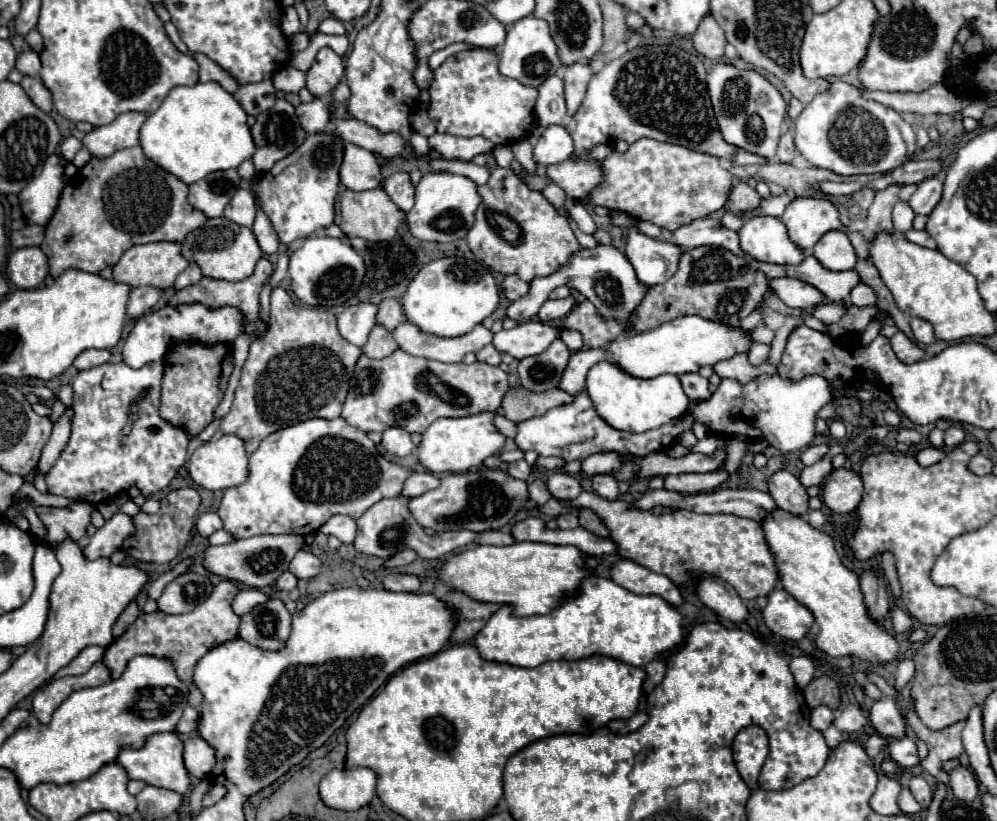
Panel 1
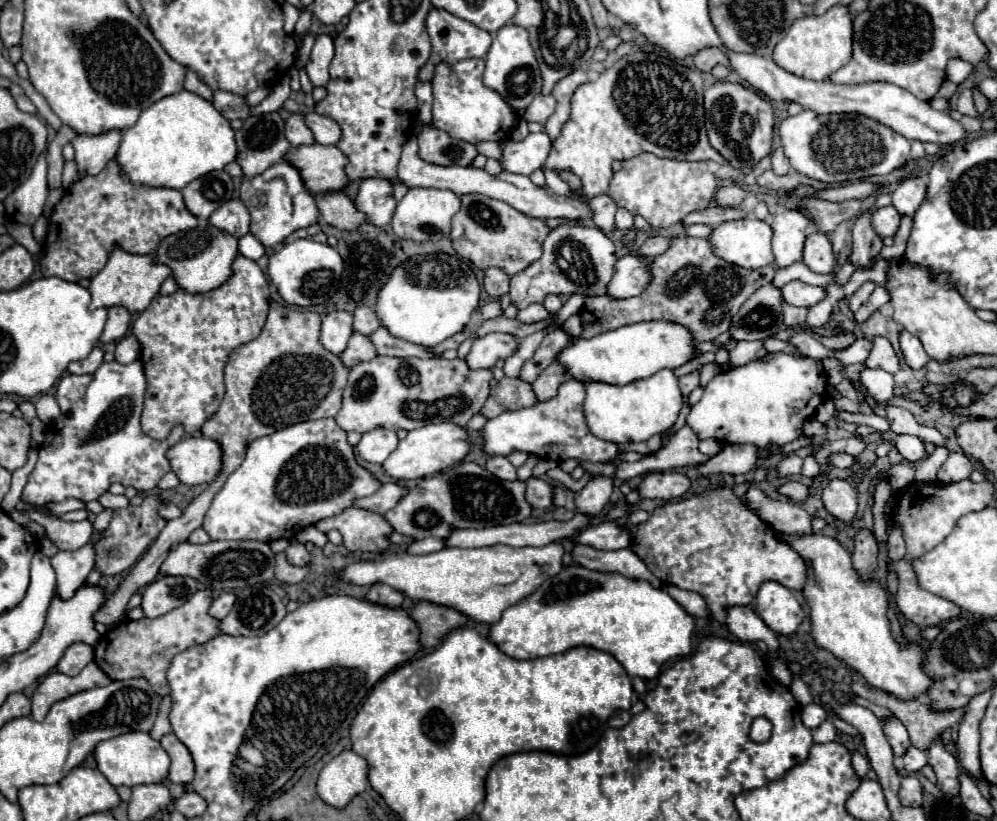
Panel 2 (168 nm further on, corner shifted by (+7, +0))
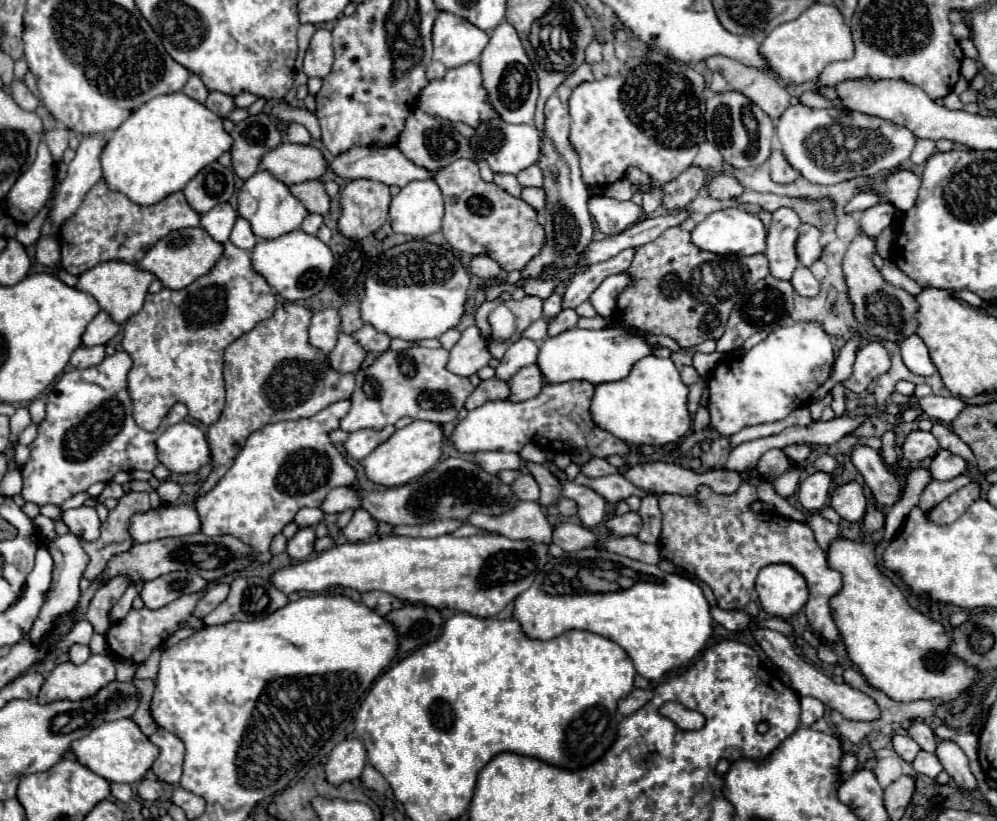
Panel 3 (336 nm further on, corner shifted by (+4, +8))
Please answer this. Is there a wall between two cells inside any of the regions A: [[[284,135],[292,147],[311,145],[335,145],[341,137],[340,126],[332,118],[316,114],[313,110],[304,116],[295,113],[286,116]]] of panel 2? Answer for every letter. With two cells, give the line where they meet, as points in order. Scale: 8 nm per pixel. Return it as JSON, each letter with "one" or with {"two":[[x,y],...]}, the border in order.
{"A":{"two":[[303,116],[304,125],[311,132],[315,142]]}}

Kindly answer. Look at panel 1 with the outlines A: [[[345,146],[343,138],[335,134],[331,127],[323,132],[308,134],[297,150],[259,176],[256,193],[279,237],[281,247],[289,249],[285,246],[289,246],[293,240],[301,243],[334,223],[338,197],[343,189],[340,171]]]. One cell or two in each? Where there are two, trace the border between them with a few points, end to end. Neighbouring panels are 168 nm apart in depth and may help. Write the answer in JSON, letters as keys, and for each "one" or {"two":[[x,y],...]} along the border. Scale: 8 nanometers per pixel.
{"A":"one"}

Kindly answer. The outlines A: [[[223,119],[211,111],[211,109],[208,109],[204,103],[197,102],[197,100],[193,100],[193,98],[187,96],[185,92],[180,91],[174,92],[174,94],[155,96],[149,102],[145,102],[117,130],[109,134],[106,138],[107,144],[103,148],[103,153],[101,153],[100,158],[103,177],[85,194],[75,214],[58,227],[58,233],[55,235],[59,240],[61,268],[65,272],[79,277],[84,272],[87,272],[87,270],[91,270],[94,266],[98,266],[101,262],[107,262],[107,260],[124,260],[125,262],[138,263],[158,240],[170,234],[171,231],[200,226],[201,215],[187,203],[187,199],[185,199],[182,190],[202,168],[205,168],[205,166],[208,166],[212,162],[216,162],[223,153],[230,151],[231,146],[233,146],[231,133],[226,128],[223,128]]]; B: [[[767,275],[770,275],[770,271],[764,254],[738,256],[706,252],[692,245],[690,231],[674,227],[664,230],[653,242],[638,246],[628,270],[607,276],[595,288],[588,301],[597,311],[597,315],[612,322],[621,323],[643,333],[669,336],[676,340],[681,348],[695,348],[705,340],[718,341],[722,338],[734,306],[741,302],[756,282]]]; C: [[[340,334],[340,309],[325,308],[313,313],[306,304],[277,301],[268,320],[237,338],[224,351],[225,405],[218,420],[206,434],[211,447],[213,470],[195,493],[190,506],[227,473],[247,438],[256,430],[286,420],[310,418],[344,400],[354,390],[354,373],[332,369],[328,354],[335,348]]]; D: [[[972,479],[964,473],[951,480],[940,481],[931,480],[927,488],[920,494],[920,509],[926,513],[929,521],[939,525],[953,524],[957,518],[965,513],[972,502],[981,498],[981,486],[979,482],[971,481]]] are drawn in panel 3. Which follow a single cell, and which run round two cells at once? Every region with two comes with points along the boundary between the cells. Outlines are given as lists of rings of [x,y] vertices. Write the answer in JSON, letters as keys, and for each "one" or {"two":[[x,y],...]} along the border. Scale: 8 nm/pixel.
{"A":{"two":[[102,177],[110,188],[143,205],[155,203],[172,191],[181,191]]},"B":{"two":[[625,272],[628,272],[635,281],[616,298],[611,319]]},"C":{"two":[[314,313],[308,326],[308,340],[327,355]]},"D":{"two":[[971,482],[966,483],[925,512]]}}

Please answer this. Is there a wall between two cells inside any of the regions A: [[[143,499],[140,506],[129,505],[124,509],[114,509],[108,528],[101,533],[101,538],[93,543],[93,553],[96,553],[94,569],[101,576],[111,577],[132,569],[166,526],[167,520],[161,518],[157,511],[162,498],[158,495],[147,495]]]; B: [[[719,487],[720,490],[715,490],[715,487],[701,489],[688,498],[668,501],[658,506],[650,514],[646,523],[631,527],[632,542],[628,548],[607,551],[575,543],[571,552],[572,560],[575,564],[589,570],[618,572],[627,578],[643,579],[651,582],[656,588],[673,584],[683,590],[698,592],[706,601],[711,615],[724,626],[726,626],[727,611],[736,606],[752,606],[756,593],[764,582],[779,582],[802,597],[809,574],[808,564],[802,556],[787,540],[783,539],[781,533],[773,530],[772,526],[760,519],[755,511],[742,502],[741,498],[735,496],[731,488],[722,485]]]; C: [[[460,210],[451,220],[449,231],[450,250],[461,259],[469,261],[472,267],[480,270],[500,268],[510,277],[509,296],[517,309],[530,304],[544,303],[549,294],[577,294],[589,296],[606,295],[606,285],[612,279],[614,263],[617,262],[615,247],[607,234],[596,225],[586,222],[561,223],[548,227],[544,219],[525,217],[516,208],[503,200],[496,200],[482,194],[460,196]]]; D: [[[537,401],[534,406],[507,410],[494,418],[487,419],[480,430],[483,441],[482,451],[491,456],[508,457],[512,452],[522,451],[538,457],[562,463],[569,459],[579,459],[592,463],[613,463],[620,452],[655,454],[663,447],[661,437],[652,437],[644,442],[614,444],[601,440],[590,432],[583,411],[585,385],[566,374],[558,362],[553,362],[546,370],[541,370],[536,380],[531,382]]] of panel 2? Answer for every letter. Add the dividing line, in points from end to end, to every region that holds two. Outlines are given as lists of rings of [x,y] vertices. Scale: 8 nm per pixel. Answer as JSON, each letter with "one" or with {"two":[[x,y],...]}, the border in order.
{"A":"one","B":{"two":[[629,546],[645,565],[663,584]]},"C":{"two":[[551,229],[543,239],[539,256],[525,268],[510,277]]},"D":{"two":[[569,378],[559,384],[552,397],[537,401]]}}

